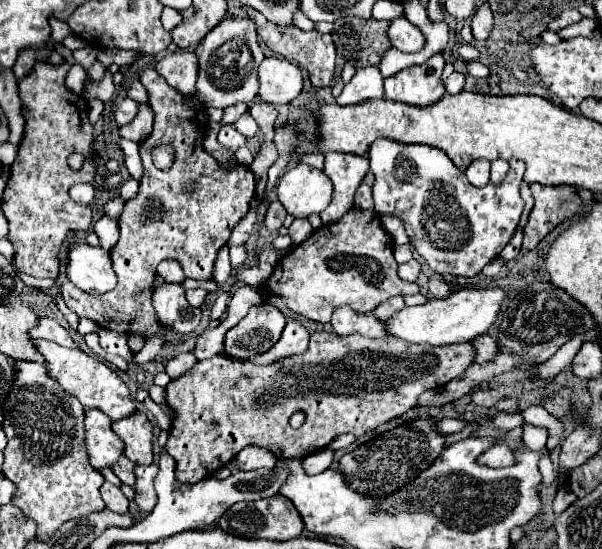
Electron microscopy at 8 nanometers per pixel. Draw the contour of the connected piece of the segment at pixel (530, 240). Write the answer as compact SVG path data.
M531 184L535 206L525 226L523 248L533 250L559 222L583 212L583 202L573 186Z

